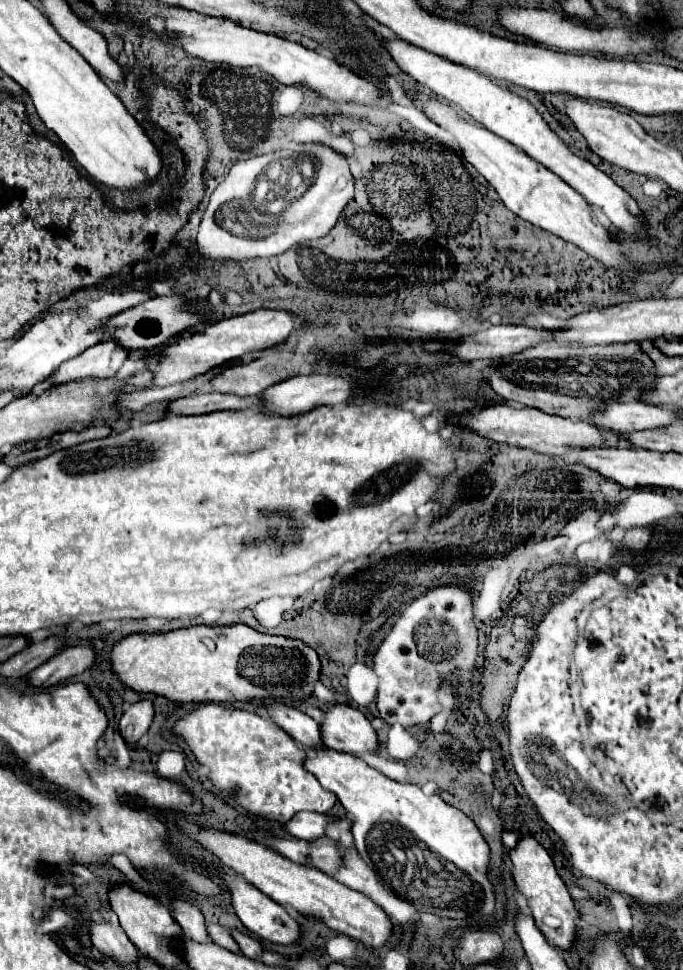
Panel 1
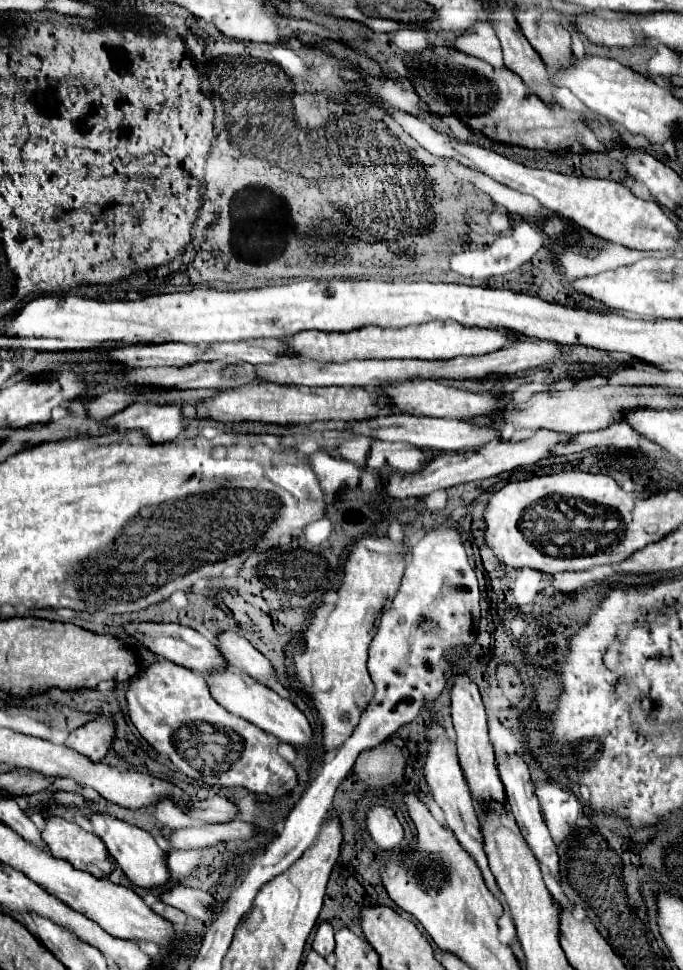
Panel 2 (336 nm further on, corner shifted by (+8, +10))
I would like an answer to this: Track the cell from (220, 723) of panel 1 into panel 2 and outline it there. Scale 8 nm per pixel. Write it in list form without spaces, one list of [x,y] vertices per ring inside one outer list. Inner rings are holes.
[[[157,657],[155,663],[151,663],[139,675],[129,679],[125,701],[127,701],[129,719],[137,727],[139,735],[155,751],[165,753],[181,773],[185,773],[191,779],[201,779],[203,785],[225,785],[225,787],[241,785],[257,795],[269,795],[269,797],[283,797],[297,785],[295,769],[277,753],[277,739],[261,731],[259,727],[251,725],[249,721],[229,713],[225,707],[221,707],[207,691],[201,673],[195,673],[187,667]]]

